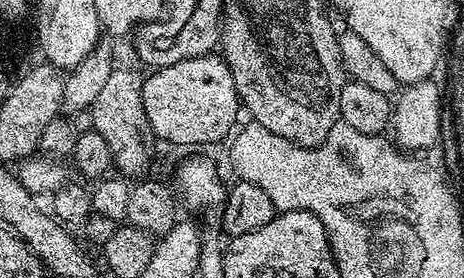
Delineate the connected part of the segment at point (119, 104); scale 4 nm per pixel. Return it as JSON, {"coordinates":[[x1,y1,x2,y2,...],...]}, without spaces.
{"coordinates":[[114,67,111,78,107,78,107,83,99,89,99,98,95,98,91,109,93,131,103,134,103,139,111,150,113,164,129,178,137,178,146,173,143,171,153,160,155,137,151,122,147,122,147,110,143,110,144,85,142,73,137,73,133,68]]}

